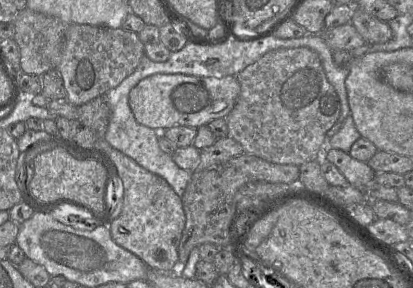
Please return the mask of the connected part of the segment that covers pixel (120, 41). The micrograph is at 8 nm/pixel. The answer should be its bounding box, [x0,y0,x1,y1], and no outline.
[56,24,144,107]

